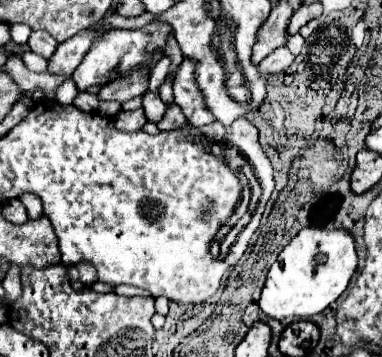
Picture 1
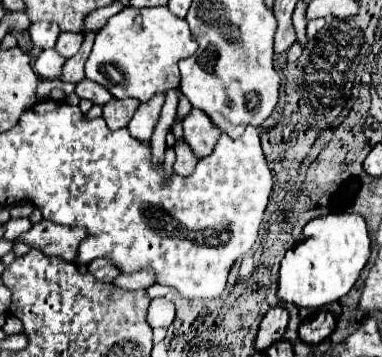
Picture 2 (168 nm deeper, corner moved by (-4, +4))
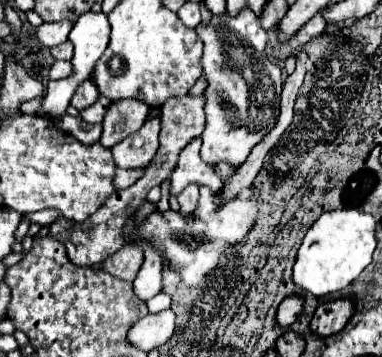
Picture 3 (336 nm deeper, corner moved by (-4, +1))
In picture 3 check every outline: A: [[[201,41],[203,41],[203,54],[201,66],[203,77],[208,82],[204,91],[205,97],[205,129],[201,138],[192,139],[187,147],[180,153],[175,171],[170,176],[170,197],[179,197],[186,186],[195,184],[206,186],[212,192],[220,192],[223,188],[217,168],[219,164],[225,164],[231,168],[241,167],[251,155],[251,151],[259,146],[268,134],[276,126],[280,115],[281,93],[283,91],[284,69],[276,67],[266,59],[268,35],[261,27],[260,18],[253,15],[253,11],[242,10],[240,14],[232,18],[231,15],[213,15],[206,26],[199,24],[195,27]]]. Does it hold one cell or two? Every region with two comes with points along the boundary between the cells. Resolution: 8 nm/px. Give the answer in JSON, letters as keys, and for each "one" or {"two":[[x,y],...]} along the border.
{"A":{"two":[[201,138],[200,156],[208,165],[216,170]]}}

